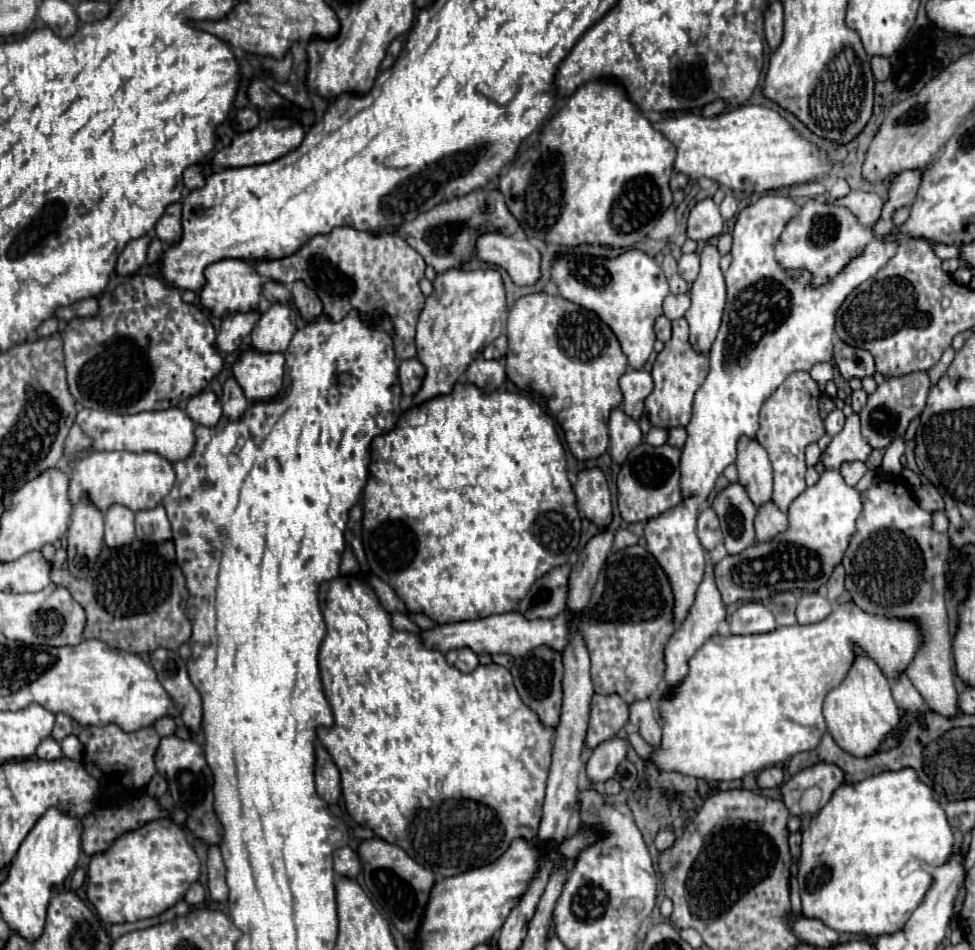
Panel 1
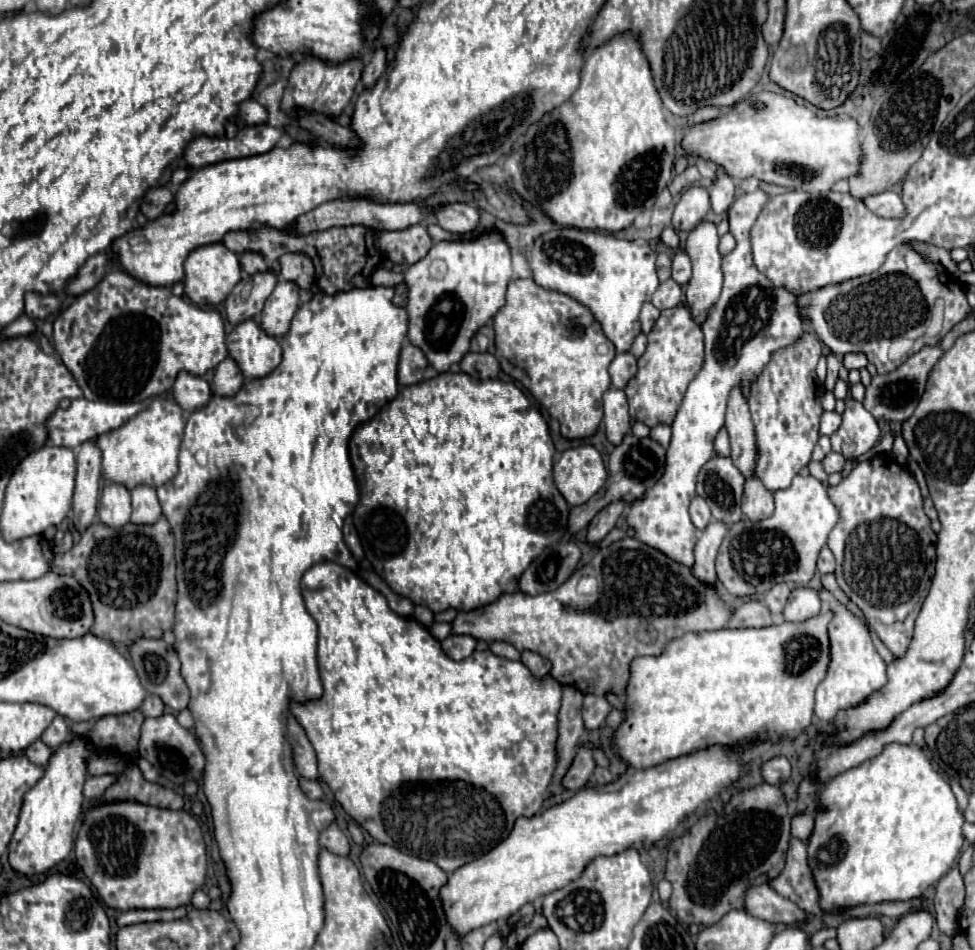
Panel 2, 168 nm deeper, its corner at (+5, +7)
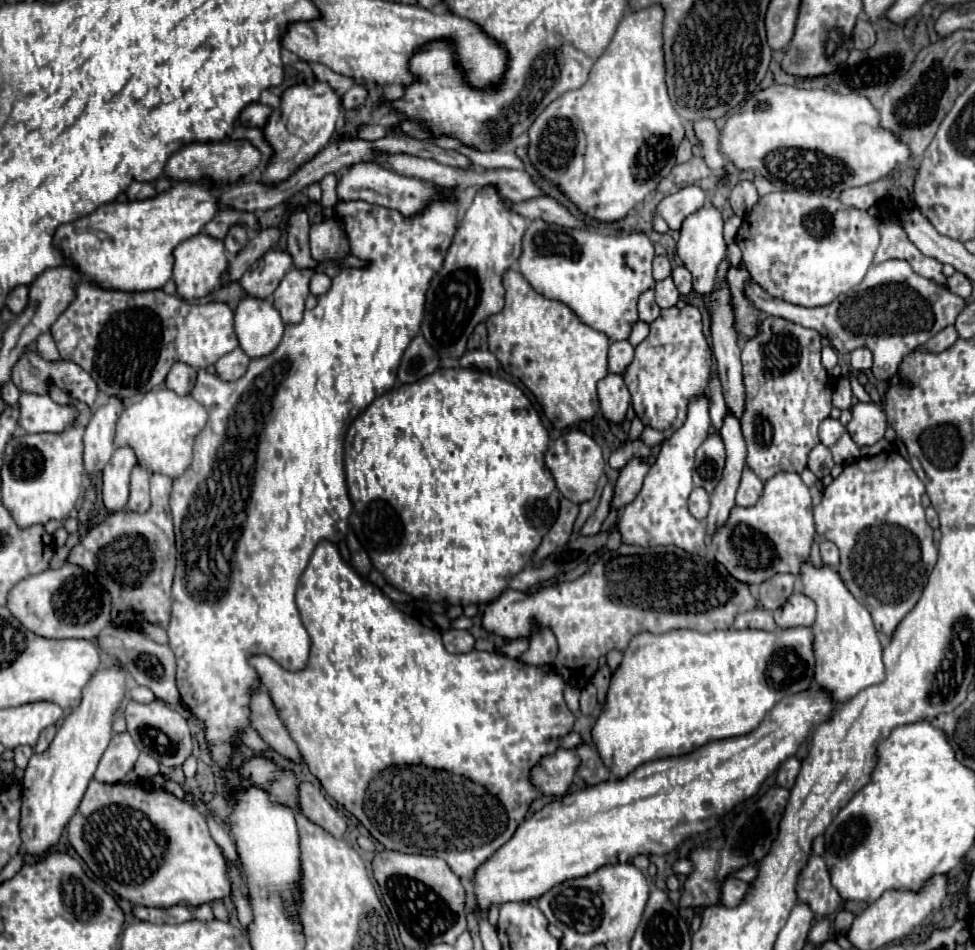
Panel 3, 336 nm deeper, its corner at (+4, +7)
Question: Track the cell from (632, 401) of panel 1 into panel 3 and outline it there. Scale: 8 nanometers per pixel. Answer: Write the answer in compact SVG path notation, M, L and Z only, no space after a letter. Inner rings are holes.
M620 340L620 342L612 342L610 344L610 352L608 352L608 368L614 374L624 374L626 366L632 362L634 358L634 348L628 340Z

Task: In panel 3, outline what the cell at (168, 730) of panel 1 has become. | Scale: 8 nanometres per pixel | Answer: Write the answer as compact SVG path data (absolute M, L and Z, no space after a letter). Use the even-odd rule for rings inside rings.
M134 686L132 690L130 690L130 696L136 700L136 702L142 702L142 704L148 704L148 702L152 702L156 696L152 694L152 690L150 688L144 688L144 686Z

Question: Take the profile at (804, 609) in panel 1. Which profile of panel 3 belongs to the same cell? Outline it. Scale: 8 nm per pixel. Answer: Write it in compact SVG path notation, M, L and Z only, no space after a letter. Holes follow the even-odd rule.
M794 592L784 608L778 608L774 612L774 620L776 620L776 626L778 628L796 628L796 626L812 626L814 620L816 620L816 604L800 594L800 592Z

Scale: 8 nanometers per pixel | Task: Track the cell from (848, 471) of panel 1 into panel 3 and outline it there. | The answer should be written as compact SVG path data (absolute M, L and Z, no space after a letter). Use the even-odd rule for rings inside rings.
M816 444L816 448L812 448L812 452L808 454L808 468L818 478L824 478L830 474L832 466L834 466L834 460L832 460L830 450L824 444Z

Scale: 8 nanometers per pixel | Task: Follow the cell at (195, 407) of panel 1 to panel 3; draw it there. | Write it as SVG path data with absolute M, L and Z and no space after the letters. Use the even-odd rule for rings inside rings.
M176 362L176 364L170 368L164 384L166 384L168 390L172 390L172 392L176 392L176 394L180 394L180 396L186 396L186 394L190 394L190 390L192 390L192 380L194 380L194 378L196 378L196 368L188 366L188 364L184 364L184 362Z

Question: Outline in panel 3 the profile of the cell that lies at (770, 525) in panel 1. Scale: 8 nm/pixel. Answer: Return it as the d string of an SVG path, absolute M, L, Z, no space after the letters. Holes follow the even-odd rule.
M746 466L742 472L742 480L736 492L736 504L738 506L752 506L756 504L756 500L762 496L762 488L764 482Z

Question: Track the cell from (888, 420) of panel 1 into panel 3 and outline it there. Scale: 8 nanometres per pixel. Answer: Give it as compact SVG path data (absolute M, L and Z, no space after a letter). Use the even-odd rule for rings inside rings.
M948 326L948 328L940 330L936 336L932 336L932 338L922 346L922 350L926 350L926 352L942 352L942 350L950 348L956 340L958 340L958 330L956 330L954 326Z

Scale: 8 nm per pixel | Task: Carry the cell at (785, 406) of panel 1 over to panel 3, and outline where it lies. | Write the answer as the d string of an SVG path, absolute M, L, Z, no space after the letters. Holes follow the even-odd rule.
M762 316L756 336L742 346L746 388L742 432L748 444L746 464L768 480L776 472L802 472L808 452L820 442L818 424L830 416L832 384L820 362L820 334L784 318Z

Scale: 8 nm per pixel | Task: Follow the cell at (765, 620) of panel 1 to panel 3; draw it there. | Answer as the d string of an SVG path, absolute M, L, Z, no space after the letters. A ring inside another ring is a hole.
M756 608L756 610L750 610L750 612L738 614L736 620L734 620L734 628L738 628L738 630L756 628L756 630L772 632L772 630L776 630L776 624L774 624L772 612L768 612L764 608Z

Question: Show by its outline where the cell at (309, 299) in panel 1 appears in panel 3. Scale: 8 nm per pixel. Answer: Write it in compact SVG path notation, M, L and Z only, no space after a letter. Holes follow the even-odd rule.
M302 206L296 208L296 212L290 214L288 218L288 246L286 250L294 258L296 268L314 268L318 262L310 256L310 246L308 246L308 214Z

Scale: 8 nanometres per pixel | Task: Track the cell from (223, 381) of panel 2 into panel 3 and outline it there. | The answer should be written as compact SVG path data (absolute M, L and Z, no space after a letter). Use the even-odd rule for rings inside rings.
M234 348L232 352L228 352L226 356L222 356L216 362L216 372L222 380L236 380L246 372L248 362L250 362L250 358L244 354L244 350Z

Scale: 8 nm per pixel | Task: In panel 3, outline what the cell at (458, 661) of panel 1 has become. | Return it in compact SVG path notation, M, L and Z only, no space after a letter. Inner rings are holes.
M448 630L444 632L444 648L448 652L454 652L454 654L460 654L460 652L470 652L474 650L474 638L468 630Z

